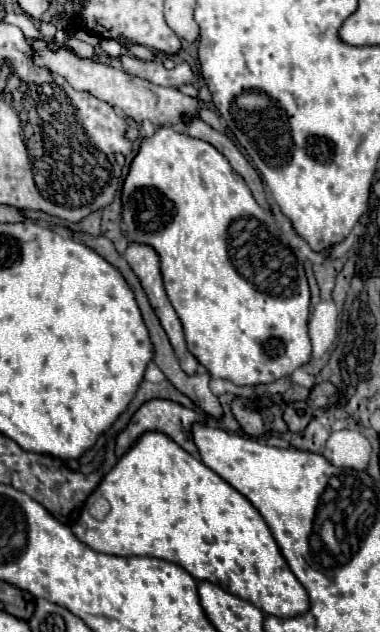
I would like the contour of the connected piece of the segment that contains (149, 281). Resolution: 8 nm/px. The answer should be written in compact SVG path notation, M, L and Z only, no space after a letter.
M132 243L132 245L128 245L128 249L126 249L126 253L124 253L124 259L128 261L128 265L132 267L132 271L134 271L136 277L140 279L140 283L142 283L146 295L148 295L148 301L150 301L152 309L156 311L156 315L158 315L158 319L160 319L160 323L162 323L162 327L164 327L164 331L166 331L166 335L168 335L168 339L170 339L170 343L172 343L172 347L174 347L174 351L176 351L176 357L178 357L178 361L180 361L182 371L184 371L186 375L194 375L194 373L196 373L196 367L198 367L198 361L196 361L196 357L188 351L186 341L184 341L182 323L180 323L180 319L178 319L174 307L170 305L168 297L166 297L166 291L164 291L164 285L162 285L162 275L160 275L160 259L158 259L158 253L156 253L152 247L148 247L148 245L136 245L136 243Z

